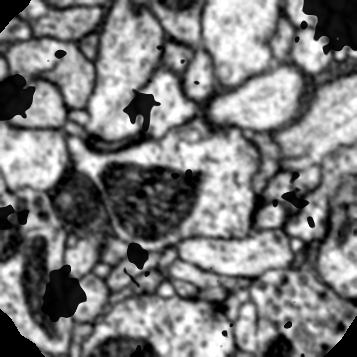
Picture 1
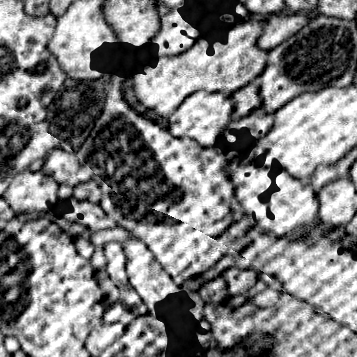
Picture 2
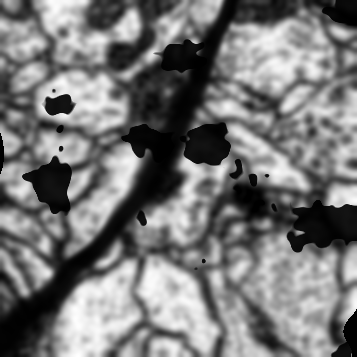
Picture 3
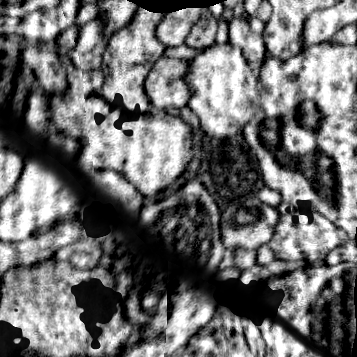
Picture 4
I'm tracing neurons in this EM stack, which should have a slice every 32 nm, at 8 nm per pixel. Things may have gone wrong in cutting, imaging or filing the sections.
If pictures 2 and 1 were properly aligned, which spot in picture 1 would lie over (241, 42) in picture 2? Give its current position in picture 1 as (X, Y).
(123, 30)

